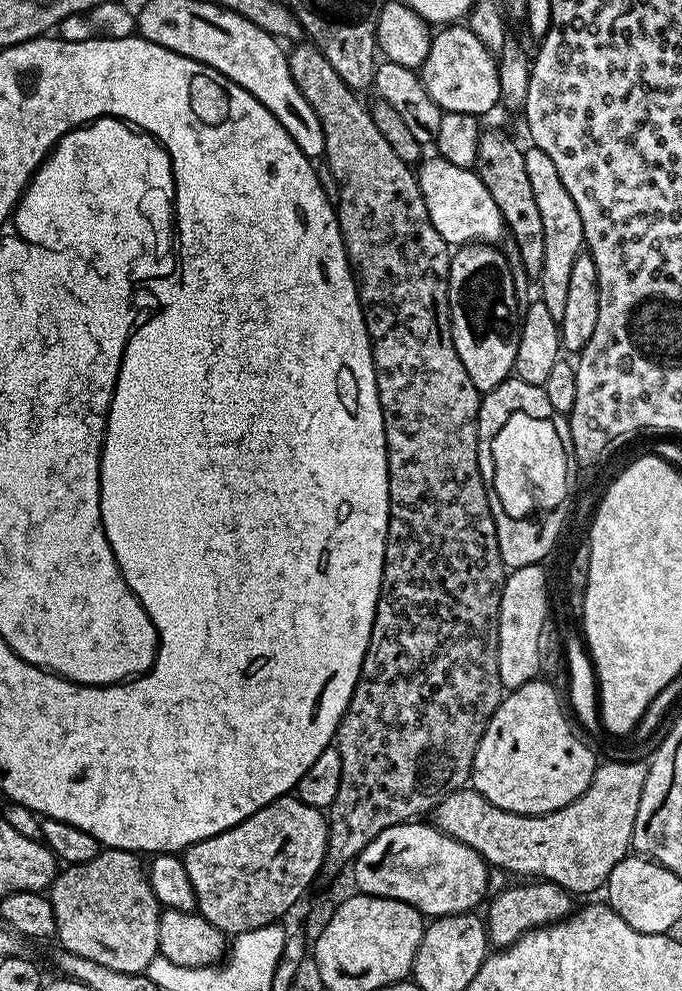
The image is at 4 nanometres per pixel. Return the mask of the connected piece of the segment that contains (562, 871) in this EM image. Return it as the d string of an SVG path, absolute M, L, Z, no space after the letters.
M612 760L609 764L601 763L597 767L596 773L592 775L592 781L586 791L578 798L574 798L574 802L570 802L566 806L562 806L553 812L543 812L540 816L523 816L521 812L511 812L510 810L502 810L498 806L494 806L494 802L486 799L482 793L477 792L471 786L459 788L457 792L451 792L444 801L437 804L434 809L434 823L441 832L445 832L450 838L454 838L458 842L462 842L466 846L470 846L475 852L480 854L493 869L501 868L504 872L517 872L520 878L539 878L541 881L549 884L558 884L568 892L579 894L579 892L596 892L607 885L610 878L610 870L614 870L614 866L618 866L618 862L622 862L624 857L629 855L632 847L632 835L634 834L634 818L638 818L638 802L642 802L642 786L646 786L646 778L648 777L648 764L642 762L639 764L636 760Z

